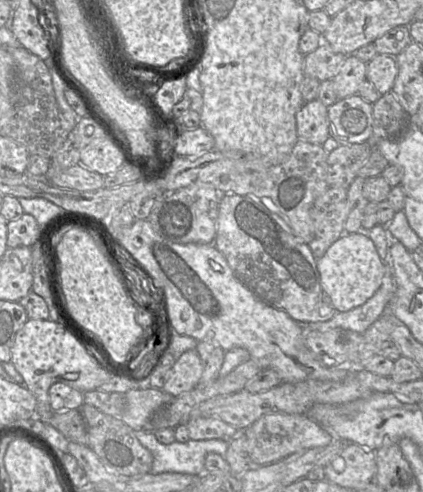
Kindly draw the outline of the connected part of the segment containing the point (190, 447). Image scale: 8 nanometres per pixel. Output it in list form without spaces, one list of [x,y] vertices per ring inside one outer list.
[[[135,431],[138,441],[147,448],[152,456],[151,474],[166,472],[200,476],[205,472],[205,457],[209,453],[225,456],[229,441],[221,439],[188,440],[180,443],[160,443],[153,431]]]

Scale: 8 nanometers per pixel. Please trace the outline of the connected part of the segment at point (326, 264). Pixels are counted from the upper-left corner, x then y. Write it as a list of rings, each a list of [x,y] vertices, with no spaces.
[[[344,233],[317,260],[321,287],[338,312],[346,312],[363,305],[382,284],[385,264],[373,241],[363,233]]]

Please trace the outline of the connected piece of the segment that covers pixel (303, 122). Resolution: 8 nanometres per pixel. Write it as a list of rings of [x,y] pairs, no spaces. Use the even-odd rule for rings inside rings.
[[[319,99],[305,102],[296,113],[298,137],[318,145],[323,145],[330,137],[328,107]]]

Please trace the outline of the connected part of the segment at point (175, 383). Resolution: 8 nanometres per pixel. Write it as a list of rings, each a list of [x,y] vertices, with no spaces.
[[[195,350],[184,352],[170,370],[162,390],[178,397],[196,388],[203,374],[203,365]]]

